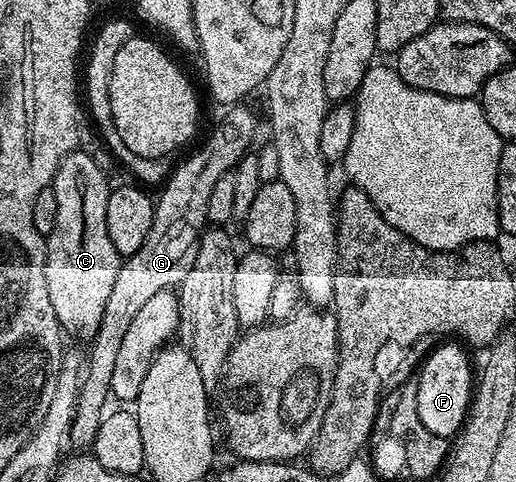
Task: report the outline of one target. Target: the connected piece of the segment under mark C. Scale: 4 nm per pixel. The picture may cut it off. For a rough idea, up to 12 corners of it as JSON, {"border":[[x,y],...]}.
{"border":[[81,150],[60,164],[46,287],[61,329],[91,341],[122,263],[110,180]]}

